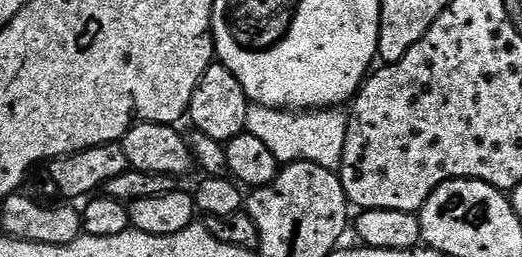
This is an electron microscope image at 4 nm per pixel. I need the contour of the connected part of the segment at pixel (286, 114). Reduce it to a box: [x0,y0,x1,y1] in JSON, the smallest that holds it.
[248,106,349,171]

